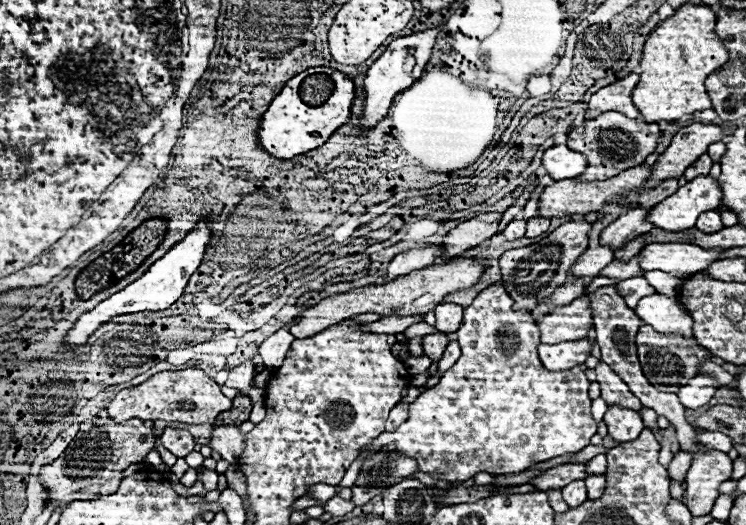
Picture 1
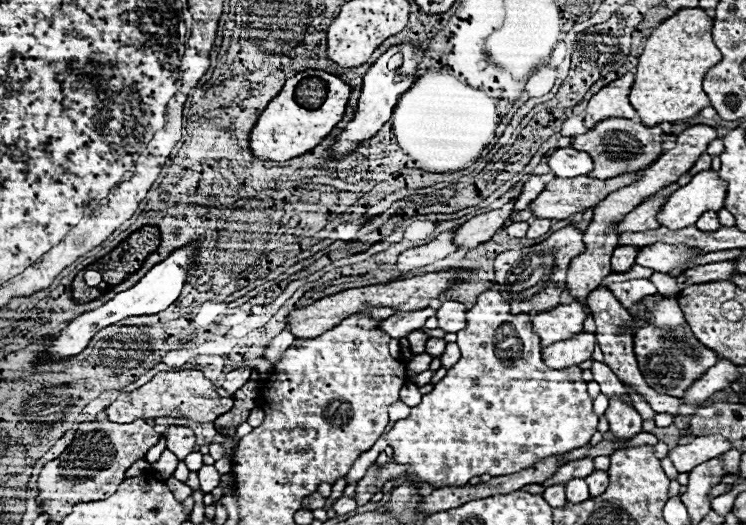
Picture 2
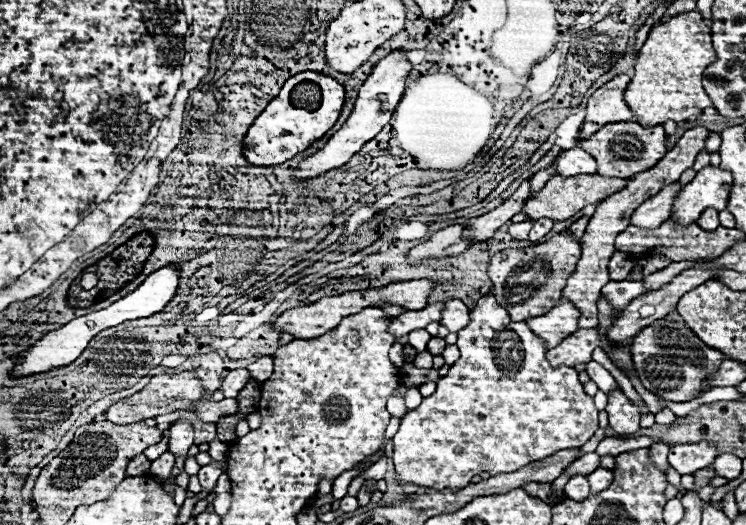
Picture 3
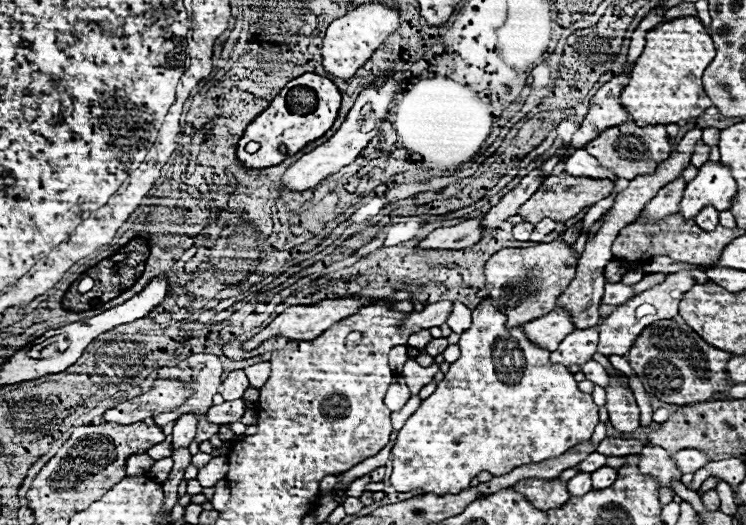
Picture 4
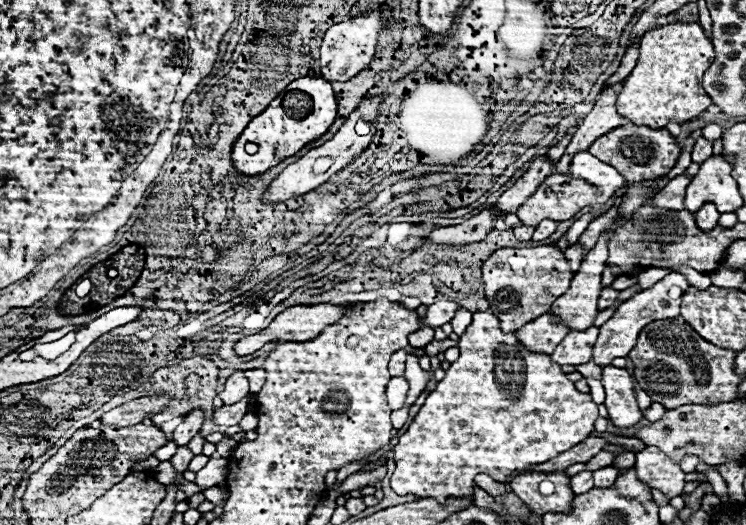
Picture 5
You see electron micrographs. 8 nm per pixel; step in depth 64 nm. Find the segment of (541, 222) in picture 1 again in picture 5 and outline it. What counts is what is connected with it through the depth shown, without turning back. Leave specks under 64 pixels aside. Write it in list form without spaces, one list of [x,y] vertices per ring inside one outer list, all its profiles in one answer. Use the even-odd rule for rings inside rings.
[[[542,220],[542,222],[536,226],[536,232],[532,234],[532,240],[544,240],[544,238],[548,238],[554,230],[556,230],[556,222],[554,222],[554,220]]]

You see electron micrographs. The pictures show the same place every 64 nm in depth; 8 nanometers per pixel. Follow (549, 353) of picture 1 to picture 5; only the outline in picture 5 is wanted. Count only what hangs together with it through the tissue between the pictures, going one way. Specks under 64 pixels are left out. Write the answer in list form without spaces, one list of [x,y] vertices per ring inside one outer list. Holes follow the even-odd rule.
[[[590,326],[588,330],[582,330],[582,332],[576,332],[576,330],[568,332],[566,338],[556,346],[552,354],[554,362],[558,362],[560,366],[566,366],[566,364],[578,366],[578,364],[590,362],[596,338],[598,338],[596,326]]]

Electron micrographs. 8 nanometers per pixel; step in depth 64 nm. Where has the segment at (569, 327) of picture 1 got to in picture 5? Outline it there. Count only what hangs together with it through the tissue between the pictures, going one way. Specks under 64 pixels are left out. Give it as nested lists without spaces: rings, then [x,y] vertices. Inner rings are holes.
[[[542,314],[540,318],[528,322],[522,326],[516,334],[522,338],[524,346],[534,352],[552,354],[554,346],[562,342],[562,338],[570,332],[570,328],[564,322],[558,322],[554,314]]]

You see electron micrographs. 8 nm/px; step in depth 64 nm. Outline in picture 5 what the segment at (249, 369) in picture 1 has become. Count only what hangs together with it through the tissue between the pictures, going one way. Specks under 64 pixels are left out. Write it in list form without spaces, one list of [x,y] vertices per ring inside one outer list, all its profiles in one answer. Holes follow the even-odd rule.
[[[236,370],[224,384],[224,390],[220,392],[220,398],[224,404],[234,404],[248,396],[248,378],[242,370]]]

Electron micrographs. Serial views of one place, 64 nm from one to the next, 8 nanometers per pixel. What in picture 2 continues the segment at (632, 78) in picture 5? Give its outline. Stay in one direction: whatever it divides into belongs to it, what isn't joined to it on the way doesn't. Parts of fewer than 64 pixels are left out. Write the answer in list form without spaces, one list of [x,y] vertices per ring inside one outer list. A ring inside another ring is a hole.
[[[682,8],[674,16],[666,18],[654,32],[648,36],[642,56],[638,58],[636,82],[630,90],[630,104],[636,108],[642,124],[654,126],[660,122],[680,122],[696,116],[702,108],[710,106],[706,92],[702,90],[702,80],[710,66],[716,66],[722,60],[720,50],[712,42],[712,26],[714,20],[702,8]]]

